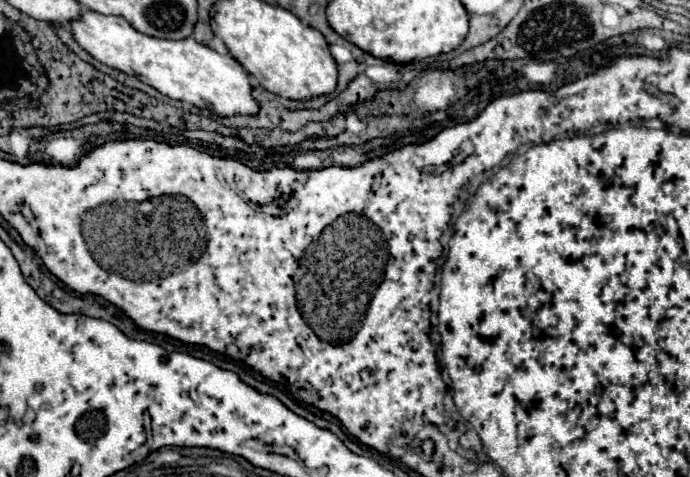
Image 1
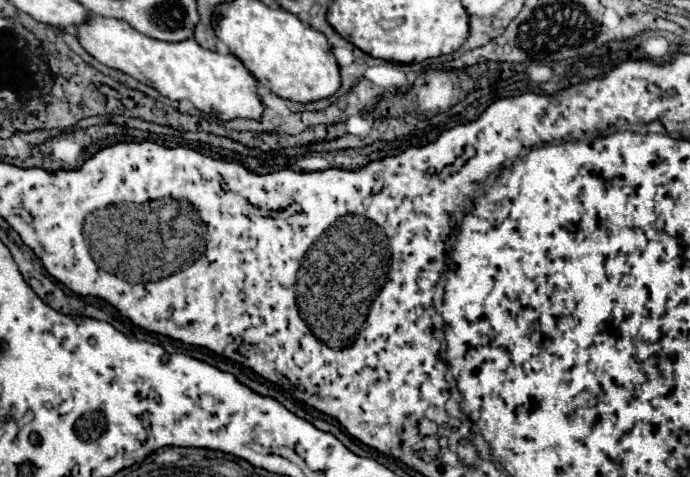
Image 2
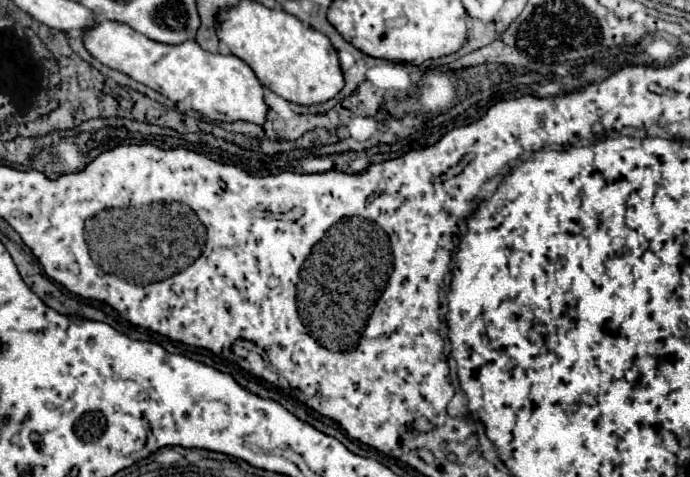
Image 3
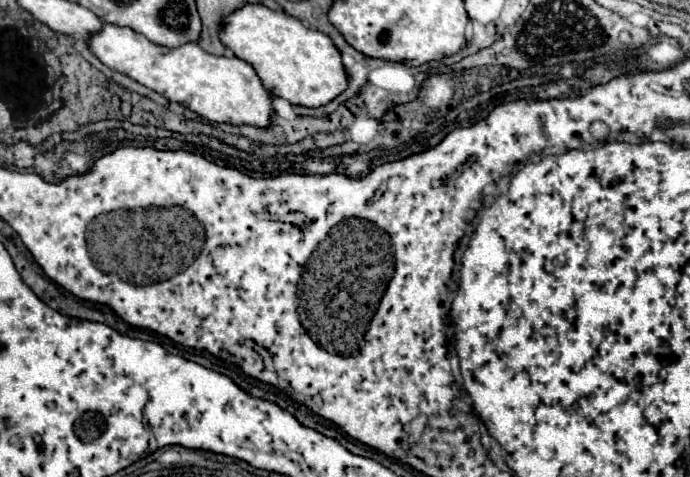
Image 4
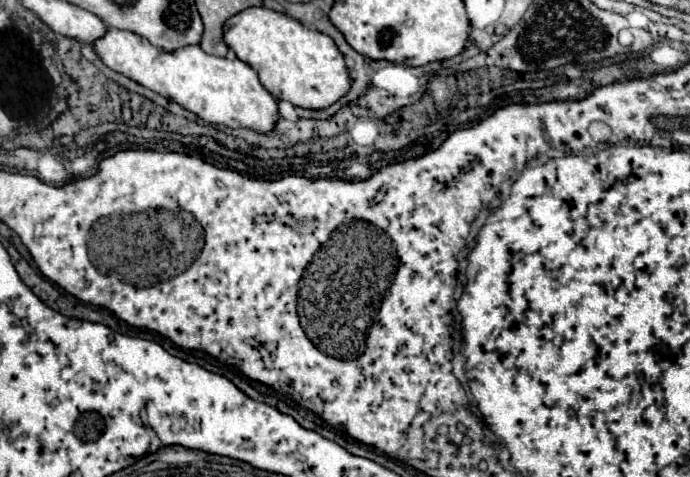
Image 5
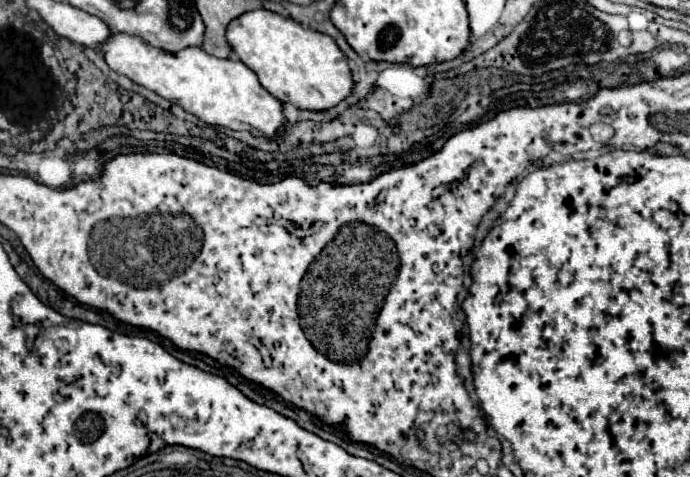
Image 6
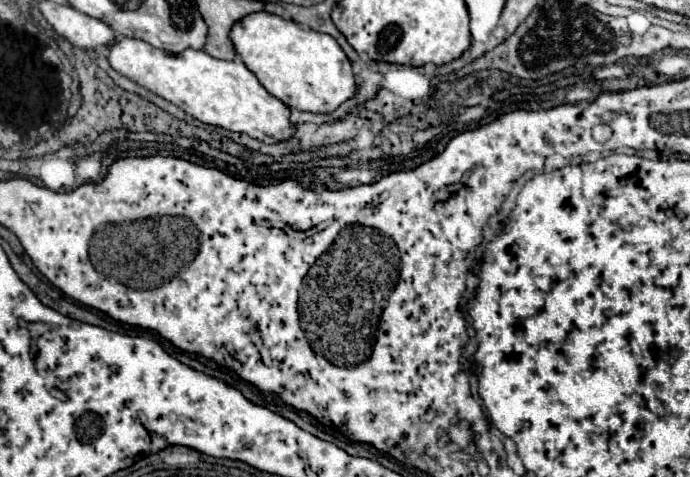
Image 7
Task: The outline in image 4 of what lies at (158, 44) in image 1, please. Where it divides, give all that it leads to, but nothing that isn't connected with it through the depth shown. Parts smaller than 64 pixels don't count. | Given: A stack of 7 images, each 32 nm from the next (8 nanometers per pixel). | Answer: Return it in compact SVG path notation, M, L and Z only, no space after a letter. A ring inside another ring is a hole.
M104 24L100 36L92 36L90 48L108 68L130 76L172 102L188 104L192 112L212 124L270 126L270 118L274 114L272 98L254 68L236 56L212 56L198 44L184 44L180 48L156 46L138 32L112 24Z

